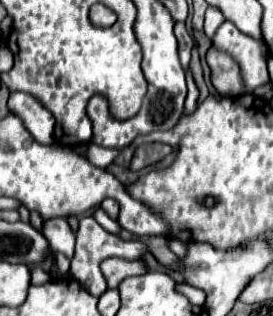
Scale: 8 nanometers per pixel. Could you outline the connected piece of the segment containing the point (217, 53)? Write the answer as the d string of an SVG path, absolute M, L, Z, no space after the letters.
M210 46L206 60L212 70L212 84L222 96L240 96L244 92L240 68L224 50Z

